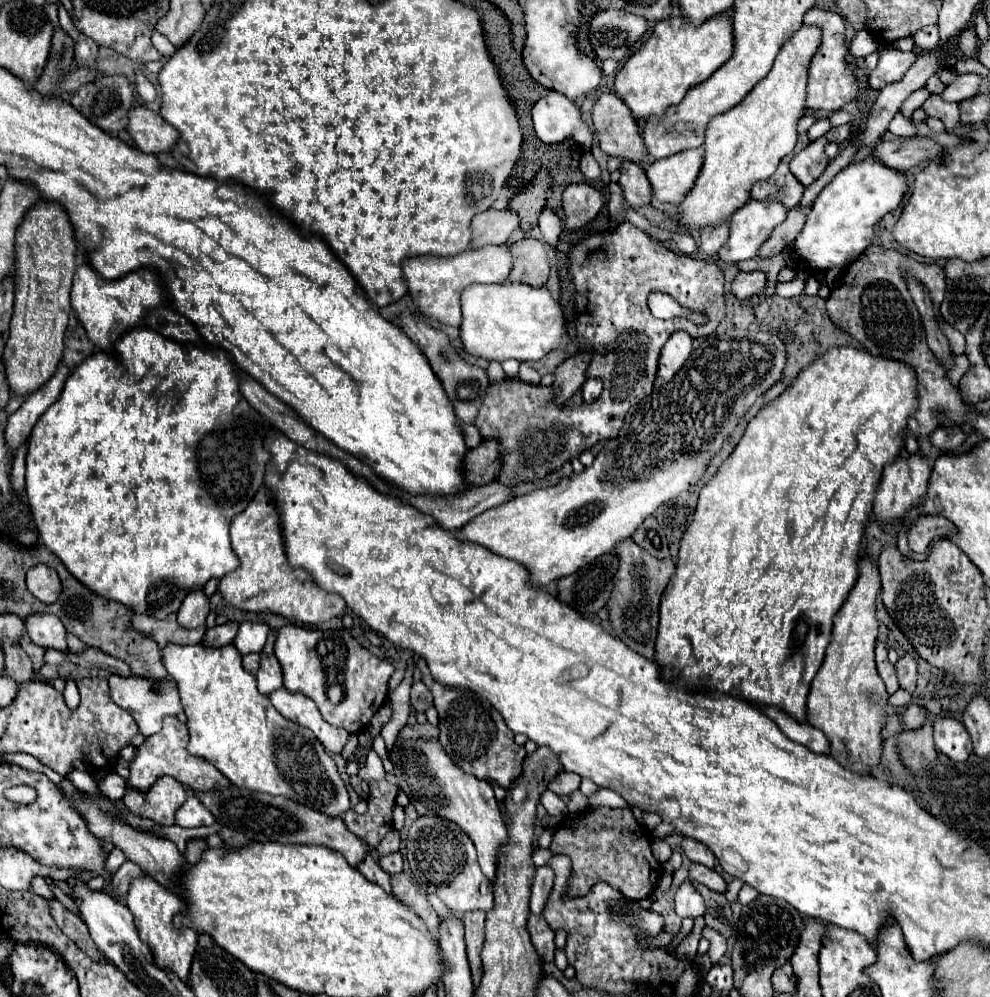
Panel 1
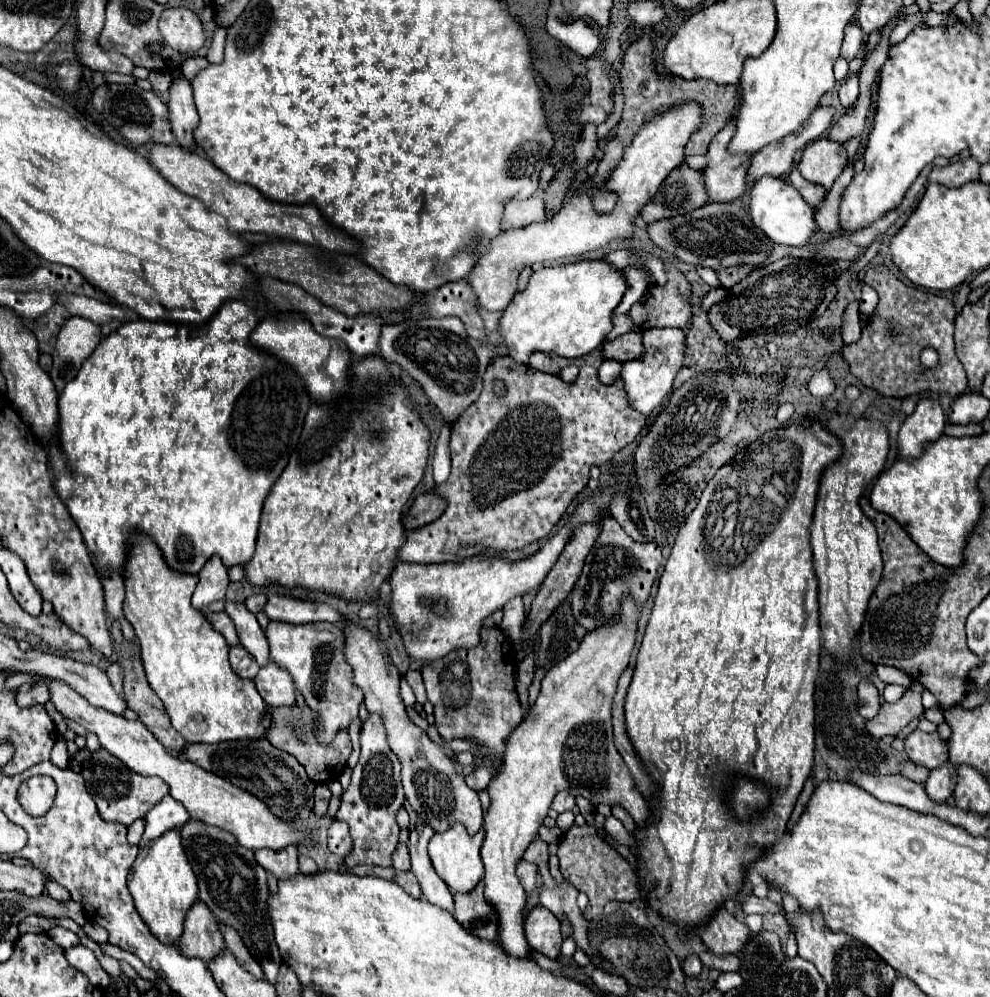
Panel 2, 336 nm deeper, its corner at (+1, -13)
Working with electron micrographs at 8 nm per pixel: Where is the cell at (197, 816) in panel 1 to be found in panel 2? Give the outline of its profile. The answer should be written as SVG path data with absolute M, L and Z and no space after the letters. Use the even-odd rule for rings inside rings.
M167 795L159 805L155 805L147 815L145 815L145 833L141 837L139 847L149 845L149 841L157 839L169 829L183 827L189 821L187 809L175 801L171 795Z

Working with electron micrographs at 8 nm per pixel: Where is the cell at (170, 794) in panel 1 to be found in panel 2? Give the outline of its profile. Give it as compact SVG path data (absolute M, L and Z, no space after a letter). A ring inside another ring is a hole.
M99 749L83 763L81 775L87 781L87 789L93 795L93 801L97 803L101 817L105 821L117 821L123 825L131 825L135 819L143 819L145 813L149 813L149 809L153 809L153 805L157 805L169 793L165 781L157 777L137 775L105 749Z

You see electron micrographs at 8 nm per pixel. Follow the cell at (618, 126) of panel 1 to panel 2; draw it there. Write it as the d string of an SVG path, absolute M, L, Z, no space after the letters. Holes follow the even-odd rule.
M681 163L653 195L653 201L643 205L641 217L647 223L653 223L663 217L687 215L693 209L705 205L709 199L705 195L703 177L699 171Z

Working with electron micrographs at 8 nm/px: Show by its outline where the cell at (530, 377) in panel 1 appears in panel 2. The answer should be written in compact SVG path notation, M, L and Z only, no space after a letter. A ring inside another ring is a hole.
M533 353L529 365L537 371L543 371L543 373L551 373L551 375L559 375L559 365L555 363L553 357L545 355L545 353Z

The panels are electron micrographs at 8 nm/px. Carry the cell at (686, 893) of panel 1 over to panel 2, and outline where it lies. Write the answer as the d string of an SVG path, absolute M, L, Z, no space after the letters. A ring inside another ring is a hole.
M689 955L685 961L683 961L683 971L685 975L693 977L693 975L699 975L701 973L701 961L699 961L699 955Z

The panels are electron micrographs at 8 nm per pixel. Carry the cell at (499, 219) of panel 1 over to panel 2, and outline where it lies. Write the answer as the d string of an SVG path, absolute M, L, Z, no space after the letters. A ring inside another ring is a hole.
M529 197L525 201L511 199L505 205L505 217L503 217L501 229L503 231L521 229L535 221L545 221L545 205L541 197Z

